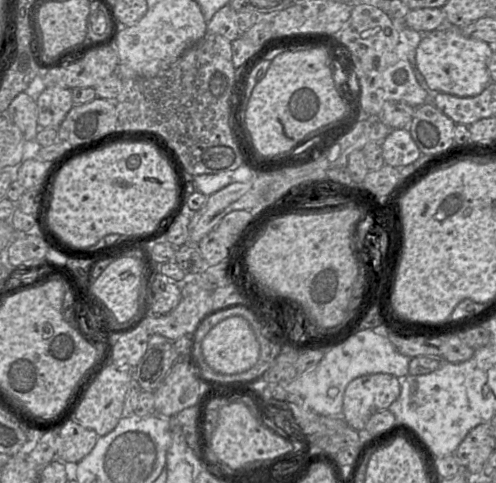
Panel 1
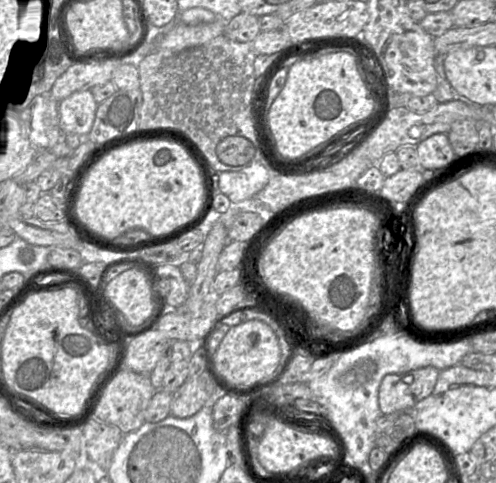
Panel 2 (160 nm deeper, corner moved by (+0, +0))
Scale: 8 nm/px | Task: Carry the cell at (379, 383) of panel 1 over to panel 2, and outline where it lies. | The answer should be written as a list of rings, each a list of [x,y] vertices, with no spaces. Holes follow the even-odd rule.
[[[426,366],[406,373],[387,374],[379,388],[381,413],[409,412],[419,401],[432,393],[439,373],[439,369]]]

